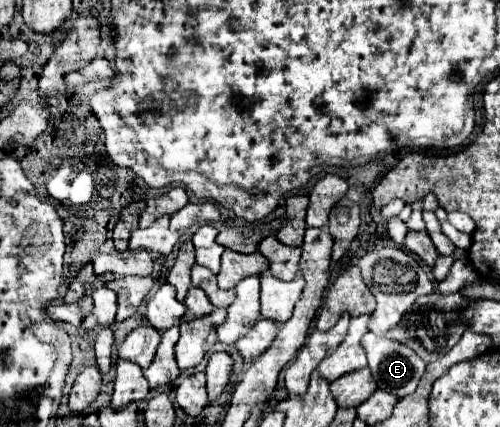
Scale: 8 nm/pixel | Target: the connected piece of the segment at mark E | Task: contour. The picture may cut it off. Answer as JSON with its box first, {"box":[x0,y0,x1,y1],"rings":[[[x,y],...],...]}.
{"box":[362,333,426,397],"rings":[[[374,333],[362,337],[362,349],[368,355],[368,367],[380,389],[396,397],[416,391],[426,363],[412,349]]]}

